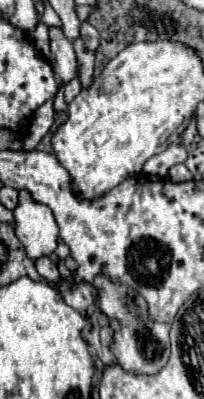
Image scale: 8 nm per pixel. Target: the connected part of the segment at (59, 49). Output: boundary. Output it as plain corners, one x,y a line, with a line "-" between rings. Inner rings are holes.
50,26
48,34
50,34
50,50
52,50
50,66
54,68
58,84
66,84
74,78
76,66
78,66
72,42
66,40
62,28
58,28
58,26

